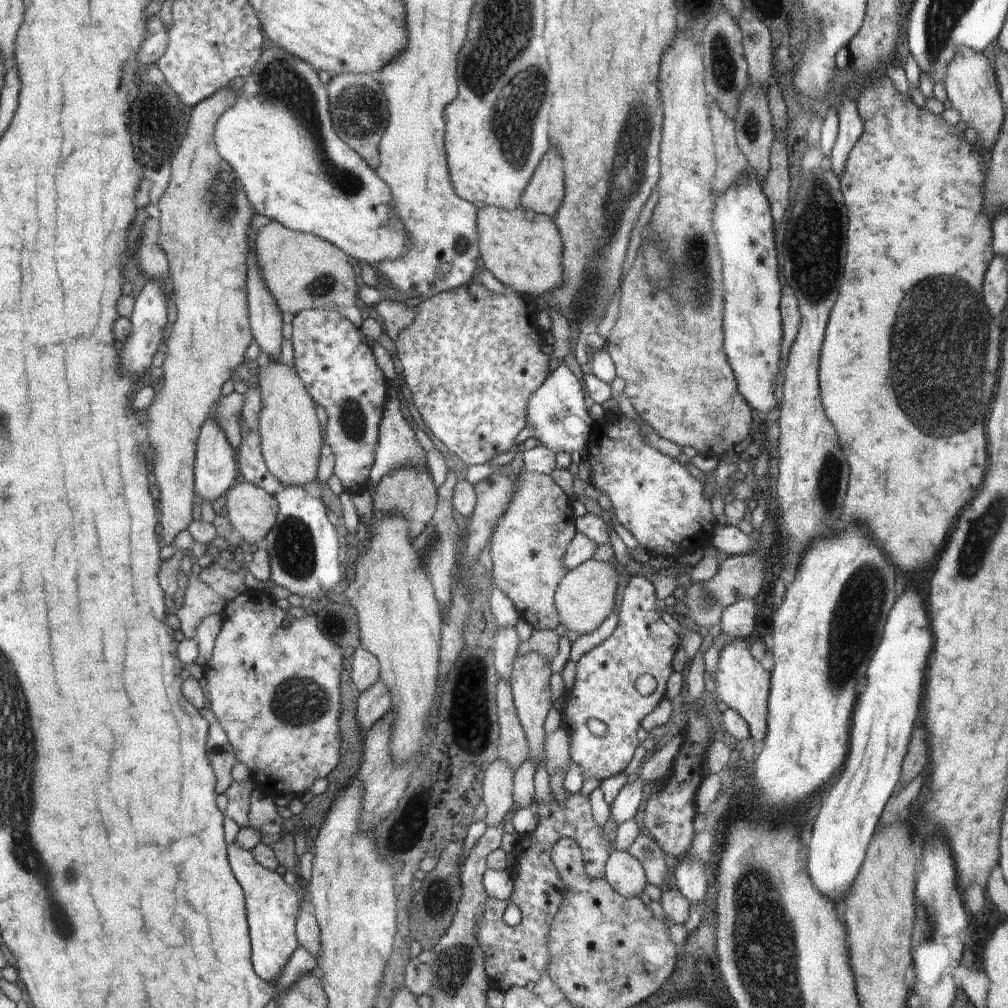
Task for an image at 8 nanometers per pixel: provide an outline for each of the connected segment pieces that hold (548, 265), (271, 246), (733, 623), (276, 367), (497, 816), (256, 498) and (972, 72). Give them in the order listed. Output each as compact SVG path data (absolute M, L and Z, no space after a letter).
M492 205L478 208L480 227L480 248L482 263L494 276L506 286L532 298L550 294L563 284L563 239L558 225L548 215L537 213L522 206L514 210L493 207Z
M272 220L258 229L253 240L252 248L257 254L257 263L261 268L266 286L275 296L277 305L282 312L290 312L294 316L300 311L308 309L337 310L352 324L362 326L362 316L360 316L360 310L356 304L356 298L358 298L356 291L359 288L356 285L354 270L348 261L349 256L342 249L319 236L286 228L283 224Z
M739 598L723 610L721 630L728 634L730 641L754 637L756 609L755 598Z
M280 358L262 359L257 371L258 385L261 396L261 409L259 414L259 425L257 431L261 438L261 448L263 459L266 462L267 469L276 477L284 486L303 487L308 482L316 478L316 468L318 468L318 454L322 446L322 432L316 420L316 408L314 408L313 398L308 396L306 385L300 380L294 367L288 367Z
M496 759L487 768L484 776L484 800L487 814L484 819L488 827L499 825L513 801L514 769L504 759Z
M246 481L230 490L228 498L228 518L236 530L238 542L243 548L261 545L278 518L276 496Z
M960 47L958 55L948 68L948 76L944 82L952 106L960 112L961 120L965 121L968 127L980 133L978 140L986 152L990 152L998 142L1005 122L1003 100L1000 100L1002 94L998 94L999 86L996 86L996 77L983 53L976 49Z

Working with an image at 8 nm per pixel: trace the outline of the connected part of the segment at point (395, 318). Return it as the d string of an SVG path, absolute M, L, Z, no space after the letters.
M382 299L377 305L368 306L376 309L382 318L384 332L395 341L398 335L413 323L416 307L408 307L406 303Z

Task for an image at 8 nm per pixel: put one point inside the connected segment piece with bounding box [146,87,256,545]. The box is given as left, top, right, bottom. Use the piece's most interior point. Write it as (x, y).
(205, 229)

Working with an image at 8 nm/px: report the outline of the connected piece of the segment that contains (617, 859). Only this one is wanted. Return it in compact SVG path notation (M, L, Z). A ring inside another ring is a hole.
M612 851L604 878L617 893L625 897L638 897L647 882L642 863L628 852Z

